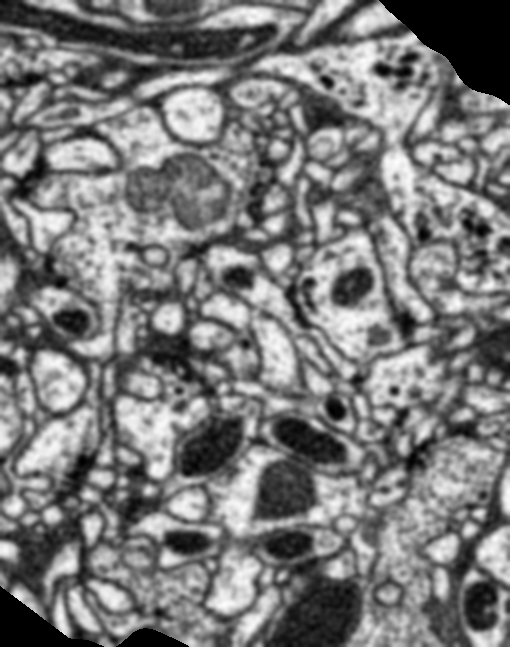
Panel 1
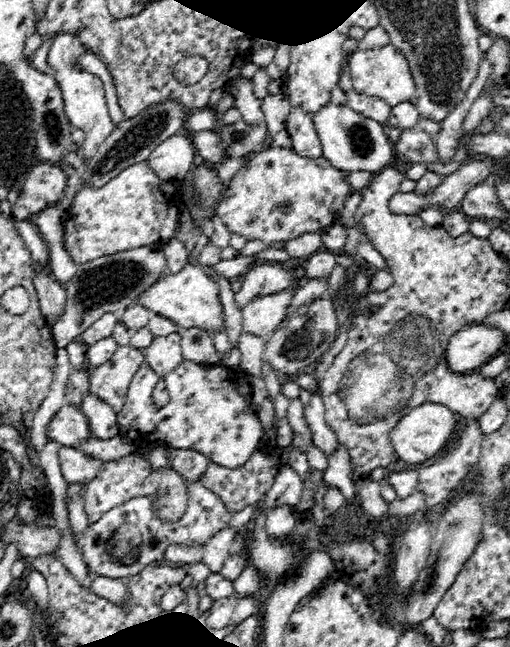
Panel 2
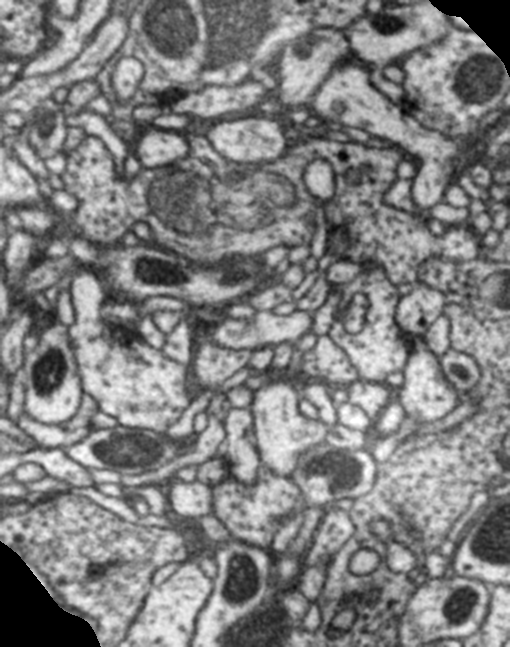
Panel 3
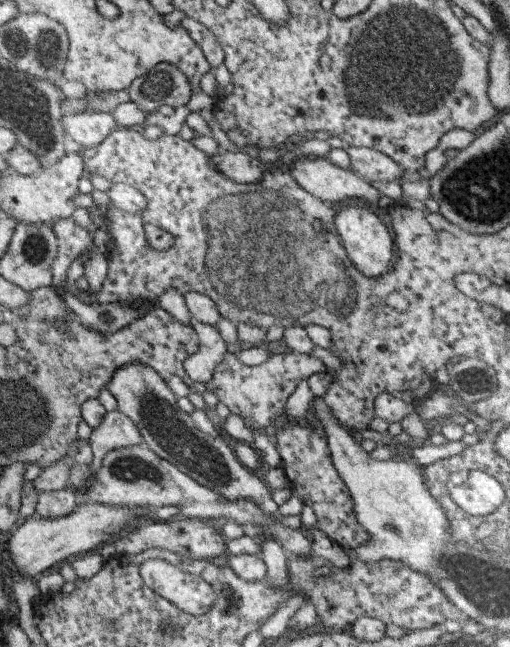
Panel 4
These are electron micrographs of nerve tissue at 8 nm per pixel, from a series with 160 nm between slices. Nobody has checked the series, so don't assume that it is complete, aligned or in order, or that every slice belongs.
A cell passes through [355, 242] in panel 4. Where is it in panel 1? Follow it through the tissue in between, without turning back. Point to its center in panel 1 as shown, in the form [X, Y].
[194, 115]

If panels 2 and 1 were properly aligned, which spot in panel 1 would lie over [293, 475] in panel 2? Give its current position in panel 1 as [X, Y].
[329, 187]

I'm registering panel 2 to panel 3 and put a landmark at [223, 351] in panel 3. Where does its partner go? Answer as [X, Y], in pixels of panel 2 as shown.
[256, 286]

